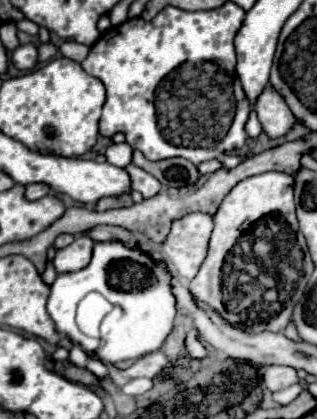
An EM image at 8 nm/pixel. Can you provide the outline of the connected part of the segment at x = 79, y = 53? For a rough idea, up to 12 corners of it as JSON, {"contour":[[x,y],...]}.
{"contour":[[68,40],[60,46],[66,58],[82,60],[88,56],[90,48]]}

